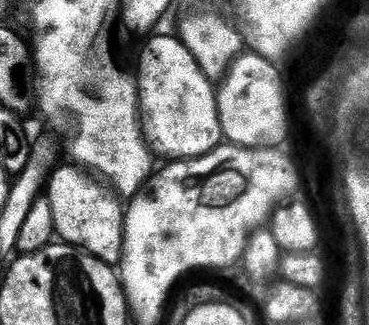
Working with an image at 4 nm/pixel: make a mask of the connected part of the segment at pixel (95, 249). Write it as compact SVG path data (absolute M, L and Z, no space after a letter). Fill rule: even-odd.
M61 164L52 172L46 186L46 200L54 215L56 237L63 244L82 249L97 262L119 266L124 254L125 206L121 198L103 180L75 164ZM121 204L121 205L120 205Z

